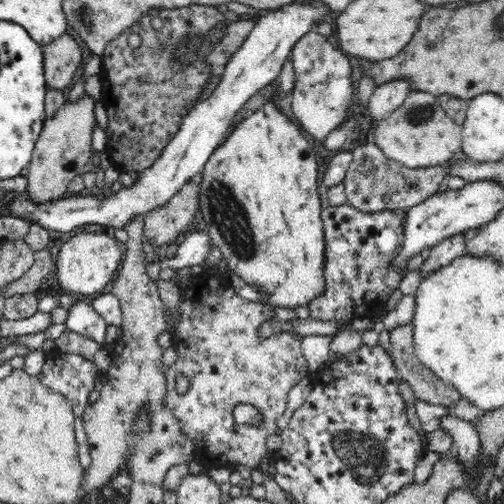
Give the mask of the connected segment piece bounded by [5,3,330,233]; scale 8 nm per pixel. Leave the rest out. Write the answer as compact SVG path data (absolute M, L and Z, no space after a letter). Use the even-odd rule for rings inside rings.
M290 3L266 14L256 22L250 35L225 64L219 83L210 97L198 101L184 116L178 132L164 146L160 156L150 168L144 170L129 186L117 192L105 193L103 197L67 195L55 201L36 205L25 193L13 192L7 198L6 214L38 222L45 230L69 233L89 224L100 224L108 232L128 228L138 216L161 209L188 181L204 170L205 162L216 150L230 130L237 112L273 82L279 81L280 71L291 56L293 46L299 38L310 33L317 23L330 14L326 5Z

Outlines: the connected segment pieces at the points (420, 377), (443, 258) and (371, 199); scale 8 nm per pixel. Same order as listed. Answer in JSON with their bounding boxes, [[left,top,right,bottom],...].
[[389,323,462,411],[421,226,486,276],[342,144,446,213]]

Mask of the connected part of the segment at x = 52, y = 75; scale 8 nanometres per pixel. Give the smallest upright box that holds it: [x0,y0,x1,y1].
[42,34,82,90]

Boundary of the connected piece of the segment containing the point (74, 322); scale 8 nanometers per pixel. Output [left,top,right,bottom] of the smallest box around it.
[65,301,109,348]

